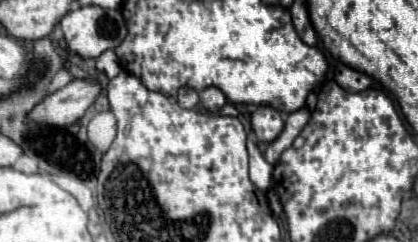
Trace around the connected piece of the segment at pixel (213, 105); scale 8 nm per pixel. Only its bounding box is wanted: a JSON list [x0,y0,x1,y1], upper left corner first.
[200,87,226,113]

